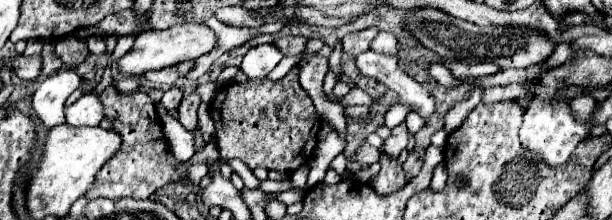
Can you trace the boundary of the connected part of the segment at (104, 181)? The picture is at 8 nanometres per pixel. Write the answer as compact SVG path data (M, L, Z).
M108 86L102 94L100 94L102 104L106 106L106 116L114 120L114 130L122 134L122 148L120 152L108 160L108 164L104 164L100 176L96 176L96 184L88 190L86 198L94 200L94 198L110 198L110 200L118 200L118 198L138 198L138 200L146 200L150 194L154 194L154 190L158 190L160 186L164 186L170 180L186 180L186 174L176 174L174 166L178 164L166 144L166 138L162 136L162 126L154 108L154 102L150 100L150 96L142 90L136 92L116 92L112 86Z

